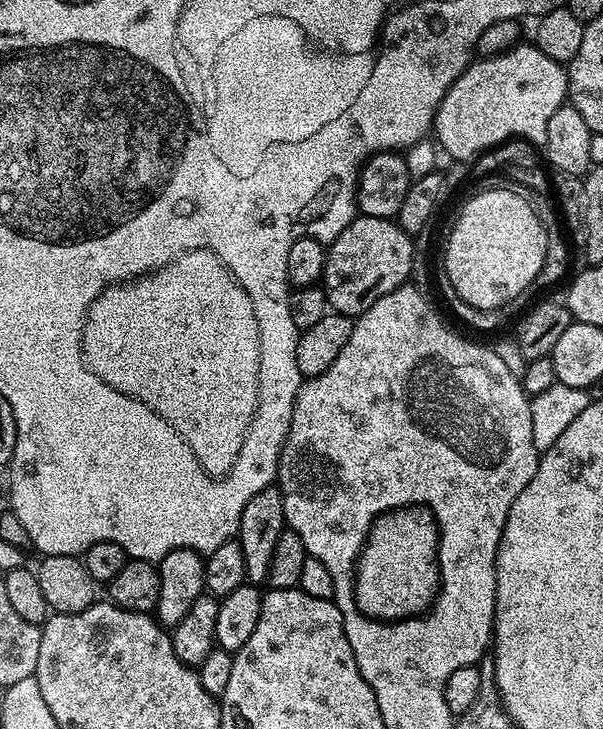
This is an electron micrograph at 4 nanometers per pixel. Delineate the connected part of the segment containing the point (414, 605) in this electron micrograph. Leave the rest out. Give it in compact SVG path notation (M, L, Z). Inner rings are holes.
M409 505L377 516L356 566L355 600L361 613L395 622L421 615L439 592L439 532L425 505Z

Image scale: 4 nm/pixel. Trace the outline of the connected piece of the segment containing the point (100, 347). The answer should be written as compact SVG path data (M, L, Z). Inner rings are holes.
M199 248L183 252L181 256L176 256L166 266L157 268L155 272L146 272L142 276L137 276L127 282L117 282L108 285L98 298L88 308L88 316L84 320L82 329L82 339L84 341L84 362L90 371L102 382L106 382L114 390L118 390L127 396L133 396L136 400L141 400L150 410L154 410L164 419L171 428L180 435L190 446L190 450L198 458L198 462L203 466L205 472L213 478L222 478L234 466L236 455L242 450L242 442L250 430L250 422L256 413L258 406L258 354L260 353L260 343L258 342L258 318L254 314L254 306L242 286L230 274L230 270L223 264L219 256L215 256L208 248ZM164 408L184 408L184 416L180 414L180 420L170 421L172 414L164 413Z

